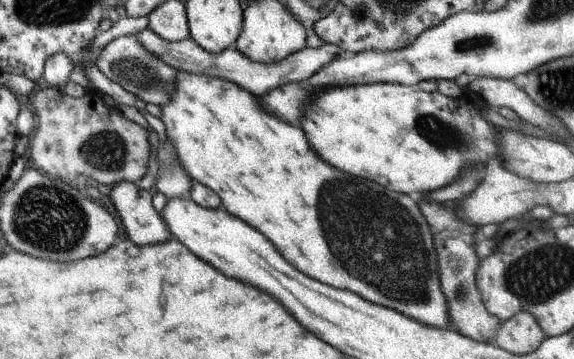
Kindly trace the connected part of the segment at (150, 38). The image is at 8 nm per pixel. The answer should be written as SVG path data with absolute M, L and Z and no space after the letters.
M148 26L142 31L135 33L138 43L148 54L161 59L166 65L173 67L178 72L190 72L193 74L216 77L231 81L242 89L249 91L253 96L261 98L270 91L286 84L293 84L307 80L312 77L320 68L329 64L336 56L340 55L339 47L323 42L316 49L306 46L300 51L291 53L280 61L260 63L250 61L244 57L236 48L223 49L218 53L210 53L196 45L189 37L179 42L169 42L158 37Z

